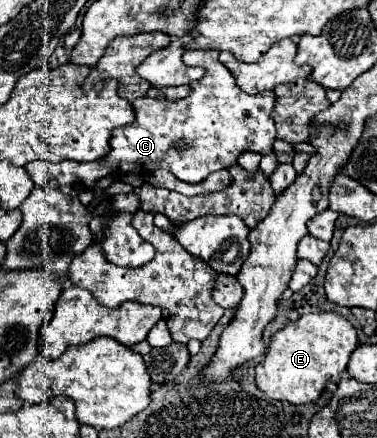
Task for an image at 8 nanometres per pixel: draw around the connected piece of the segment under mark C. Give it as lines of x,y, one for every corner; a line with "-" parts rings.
186,51
186,65
202,65
206,75
192,83
192,93
182,99
150,99
142,97
134,101
136,119
130,125
118,127
112,135
110,153
102,159
80,163
80,161
62,161
62,163
46,163
46,161
30,161
26,165
28,175
40,187
58,189
62,185
84,185
92,187
98,179
108,175
128,175
128,173
144,173
154,169
166,169
182,181
198,183
206,179
210,173
228,169
236,163
242,151
270,153
272,141
276,139
276,127
272,119
272,111
276,107
274,91
266,91
260,95
248,95
240,91
234,83
234,75
226,71
226,67
218,61
218,51

